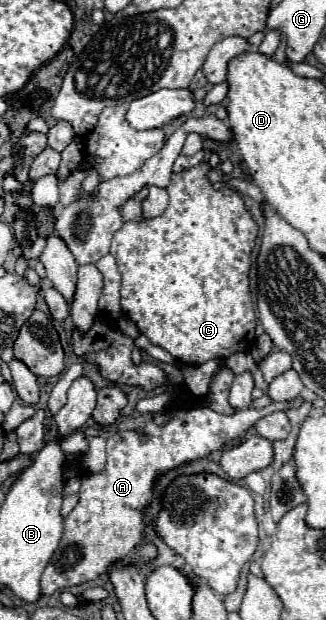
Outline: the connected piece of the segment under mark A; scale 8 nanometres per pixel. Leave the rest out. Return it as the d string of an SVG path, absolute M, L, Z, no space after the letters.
M294 400L292 404L274 402L268 408L240 410L232 416L218 414L206 406L176 408L170 412L172 420L162 426L162 436L142 436L140 432L118 432L110 436L106 442L106 468L102 472L82 476L80 500L70 516L64 518L64 536L40 580L42 596L52 596L58 590L98 578L140 544L144 528L142 510L150 502L152 482L158 474L164 474L184 462L208 456L224 442L242 436L262 416L288 406L298 406L300 402L302 400Z

